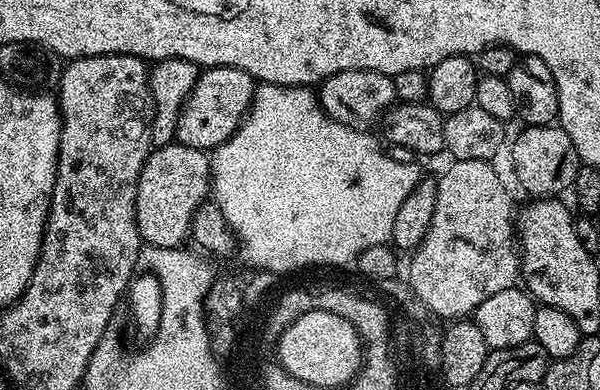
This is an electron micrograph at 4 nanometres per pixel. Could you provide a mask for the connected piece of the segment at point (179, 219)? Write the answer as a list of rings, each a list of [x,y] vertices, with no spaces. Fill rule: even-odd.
[[[178,142],[170,144],[160,144],[152,147],[151,153],[145,158],[145,166],[141,166],[141,178],[137,178],[137,230],[139,231],[139,239],[144,245],[152,248],[178,248],[191,235],[191,223],[194,216],[198,212],[198,208],[209,200],[211,191],[211,157],[204,149],[194,148],[193,146],[185,146]]]

